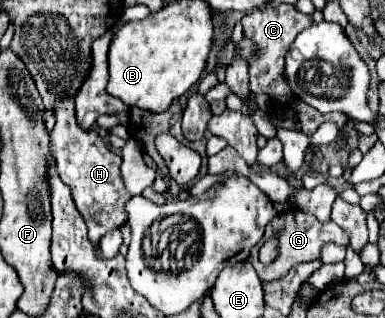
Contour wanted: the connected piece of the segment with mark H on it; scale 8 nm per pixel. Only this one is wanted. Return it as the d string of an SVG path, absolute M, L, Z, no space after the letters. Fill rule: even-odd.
M74 101L58 103L54 115L56 115L56 125L50 133L50 151L56 159L58 175L72 191L76 209L88 225L88 237L92 245L98 245L100 237L106 231L122 227L128 219L124 203L130 199L130 193L126 191L120 175L122 157L112 153L108 143L96 131L92 129L84 131L78 127L74 117Z

